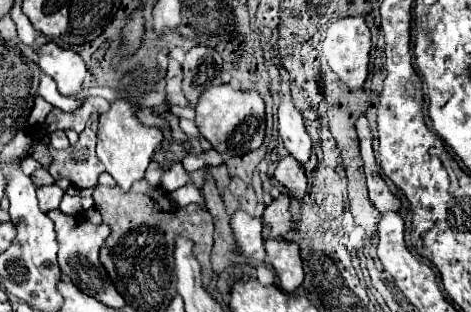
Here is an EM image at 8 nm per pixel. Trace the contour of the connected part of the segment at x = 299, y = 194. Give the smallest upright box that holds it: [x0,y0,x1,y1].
[274,155,306,199]

